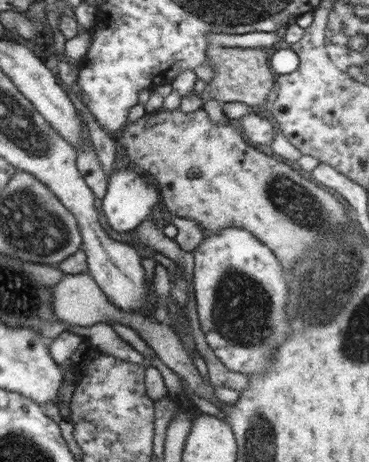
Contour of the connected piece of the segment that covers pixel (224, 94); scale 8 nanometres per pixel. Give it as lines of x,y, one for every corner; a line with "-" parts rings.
209,46
206,54
210,56
212,71
214,72
209,85
218,89
218,91
213,91
209,97
213,97
213,99
219,100
221,103
239,101
239,103
255,107
255,114
268,115
271,105
266,104
266,99
276,83
269,66
271,50
258,47

